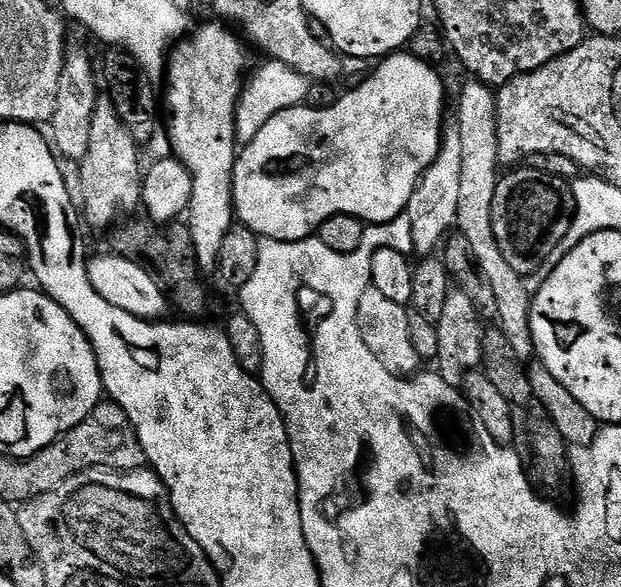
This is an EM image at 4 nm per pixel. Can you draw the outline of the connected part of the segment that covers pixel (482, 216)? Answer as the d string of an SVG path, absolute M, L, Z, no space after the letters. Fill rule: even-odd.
M467 79L459 93L457 128L461 135L461 184L457 198L457 219L455 229L458 236L469 239L477 263L493 287L493 299L497 299L497 328L509 339L513 351L520 361L532 360L535 352L531 334L532 290L527 290L524 274L513 271L497 247L497 235L493 235L493 195L497 195L501 162L497 147L497 93L492 86L482 81ZM500 169L500 170L499 170Z

